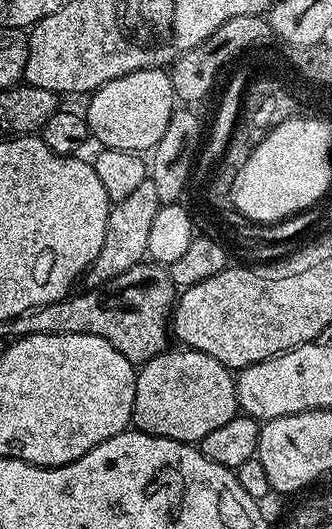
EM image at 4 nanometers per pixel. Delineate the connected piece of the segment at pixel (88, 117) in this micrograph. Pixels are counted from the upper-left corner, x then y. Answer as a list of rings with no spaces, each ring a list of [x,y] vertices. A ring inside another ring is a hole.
[[[164,68],[140,69],[119,75],[119,79],[111,79],[94,89],[88,94],[87,101],[89,101],[89,106],[83,109],[83,116],[85,122],[89,124],[92,140],[98,141],[96,143],[98,146],[107,149],[123,149],[132,153],[152,151],[163,138],[163,133],[171,122],[172,113],[175,110],[173,84],[169,73]]]

